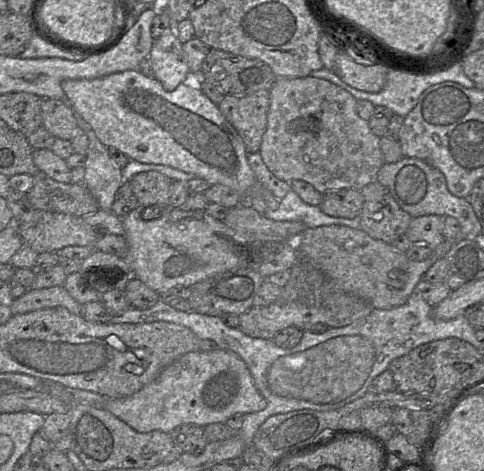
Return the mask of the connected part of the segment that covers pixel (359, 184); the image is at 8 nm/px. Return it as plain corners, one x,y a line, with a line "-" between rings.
306,76
277,78
268,95
267,125
258,152
275,177
287,183
305,181
321,194
343,188
361,190
376,181
385,163
380,137
372,132
368,121
358,115
357,99
351,93
328,80

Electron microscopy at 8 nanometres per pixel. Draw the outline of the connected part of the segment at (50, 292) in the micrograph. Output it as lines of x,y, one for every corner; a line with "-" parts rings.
64,286
30,288
22,296
14,299
10,305
13,315
56,307
66,308
76,315
82,312
82,305
68,293

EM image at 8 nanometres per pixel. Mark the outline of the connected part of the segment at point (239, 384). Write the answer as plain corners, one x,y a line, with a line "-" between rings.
220,348
188,352
135,394
103,402
103,408
140,433
154,430
171,433
186,424
205,427
212,423
226,423
235,414
257,412
266,405
266,399
256,389
245,362
233,351

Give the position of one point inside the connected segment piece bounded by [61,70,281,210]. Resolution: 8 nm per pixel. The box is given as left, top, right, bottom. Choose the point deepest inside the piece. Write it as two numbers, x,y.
134,113

